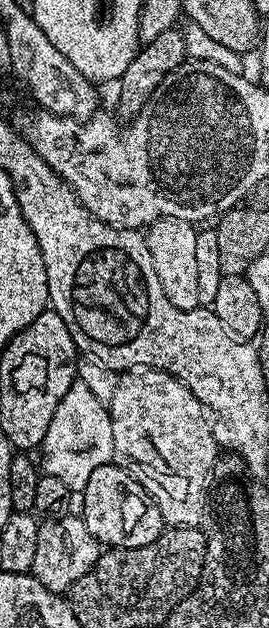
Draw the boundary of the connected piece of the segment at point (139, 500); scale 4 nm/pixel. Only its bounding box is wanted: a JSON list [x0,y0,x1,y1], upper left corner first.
[82,463,166,549]

